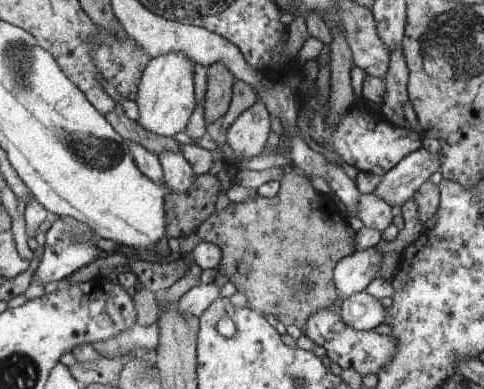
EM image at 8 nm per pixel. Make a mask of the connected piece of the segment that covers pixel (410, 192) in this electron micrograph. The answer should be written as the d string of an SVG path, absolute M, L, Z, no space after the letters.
M419 149L402 158L398 165L388 170L376 184L372 194L382 198L388 206L401 207L414 196L431 174L439 172L437 154Z

